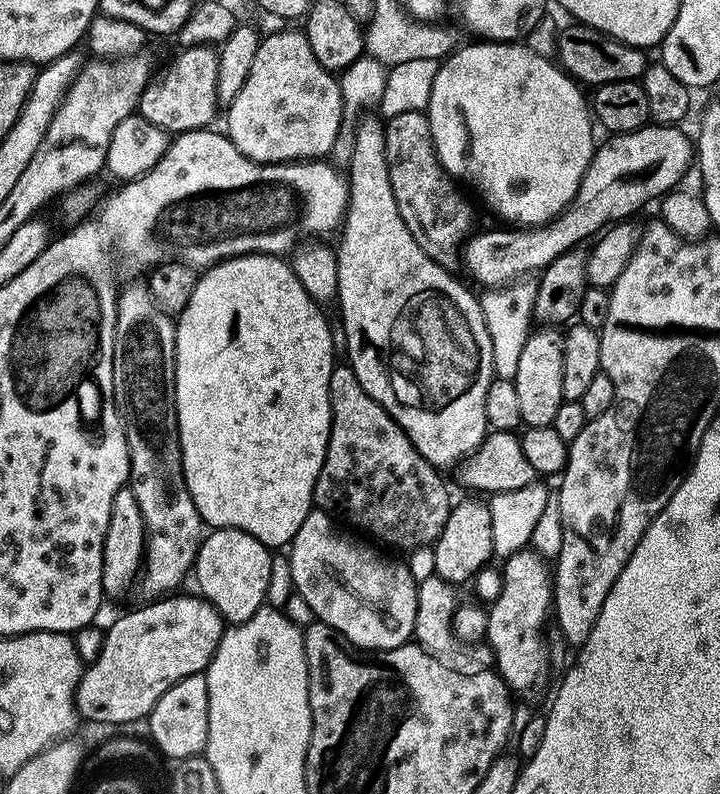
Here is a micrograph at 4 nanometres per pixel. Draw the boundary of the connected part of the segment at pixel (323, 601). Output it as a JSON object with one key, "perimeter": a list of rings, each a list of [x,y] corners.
{"perimeter":[[[324,510],[309,512],[306,522],[298,526],[298,534],[294,534],[287,549],[288,572],[292,575],[292,584],[296,587],[297,594],[304,599],[305,606],[316,615],[313,617],[319,623],[332,627],[333,632],[343,637],[353,649],[369,648],[372,651],[369,653],[379,654],[409,643],[418,627],[418,581],[410,574],[407,563],[390,561],[387,576],[384,573],[384,560],[371,548],[373,545],[363,544],[362,541],[347,536],[328,516],[331,515]]]}

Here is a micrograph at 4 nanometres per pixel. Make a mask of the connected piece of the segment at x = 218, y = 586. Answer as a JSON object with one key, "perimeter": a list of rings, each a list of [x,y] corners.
{"perimeter":[[[217,528],[209,531],[201,539],[200,548],[196,552],[196,562],[194,565],[194,580],[199,595],[210,601],[218,610],[220,617],[229,625],[246,622],[260,608],[265,607],[268,596],[268,587],[272,584],[272,556],[273,553],[258,538],[246,534],[237,528]]]}

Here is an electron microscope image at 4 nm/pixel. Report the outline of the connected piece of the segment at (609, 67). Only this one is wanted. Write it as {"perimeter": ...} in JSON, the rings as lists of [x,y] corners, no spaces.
{"perimeter":[[[575,27],[566,29],[564,33],[561,31],[555,37],[554,51],[555,63],[573,80],[584,86],[599,86],[623,80],[639,81],[643,77],[644,70],[650,63],[649,57],[644,57],[647,56],[645,49],[623,44],[620,40],[604,35],[603,32],[597,32],[595,28]]]}

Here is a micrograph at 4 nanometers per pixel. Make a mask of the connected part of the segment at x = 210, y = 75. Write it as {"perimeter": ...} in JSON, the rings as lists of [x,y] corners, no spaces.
{"perimeter":[[[212,46],[184,48],[161,70],[153,75],[140,96],[138,114],[146,122],[154,122],[169,134],[194,132],[209,127],[212,114],[218,110],[216,86],[218,78],[217,49]]]}

